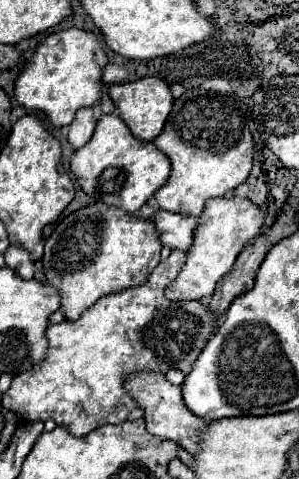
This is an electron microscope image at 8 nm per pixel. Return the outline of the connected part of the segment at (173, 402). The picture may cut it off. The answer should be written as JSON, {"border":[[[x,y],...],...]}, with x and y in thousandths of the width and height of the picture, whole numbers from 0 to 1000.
{"border":[[[452,779],[425,795],[425,816],[452,829],[452,837],[465,841],[465,850],[485,854],[492,900],[505,908],[525,908],[525,912],[572,916],[572,921],[599,925],[632,946],[659,946],[699,879],[679,875],[679,871],[652,871],[625,854],[625,846],[612,846],[605,808],[612,804],[572,804],[552,791],[552,783],[538,783],[538,779]]]}

